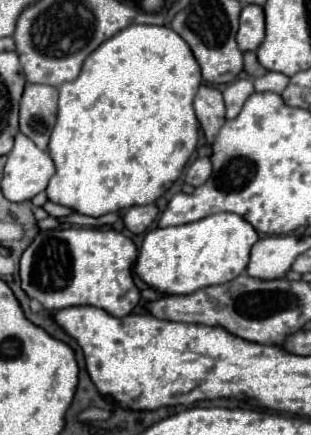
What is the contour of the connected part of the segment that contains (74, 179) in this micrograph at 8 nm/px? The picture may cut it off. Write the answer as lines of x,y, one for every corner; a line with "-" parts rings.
131,24
125,30
117,32
113,38
105,40
83,64
81,74
77,80
73,82
65,82
59,86
59,110
57,110
57,122
55,128
51,132
49,138
49,156
55,162
55,174
49,180
47,186
47,198
55,204
67,206
71,210
75,210
77,214
85,214
85,216
93,216
99,218
103,214
109,212
123,212
131,206
137,204
153,204
157,198
161,198
171,184
181,176
187,160
191,158
191,154
197,148
197,138
199,138
199,122
195,118
195,110
193,110
193,98
197,94
197,88
201,84
201,70
199,64
195,62
187,42
183,42
183,38
179,38
179,34
175,34
175,30
167,28
167,26
145,26
145,24

